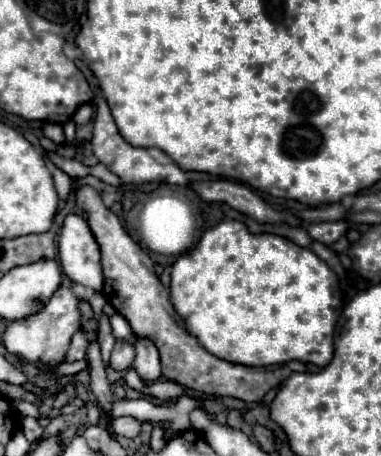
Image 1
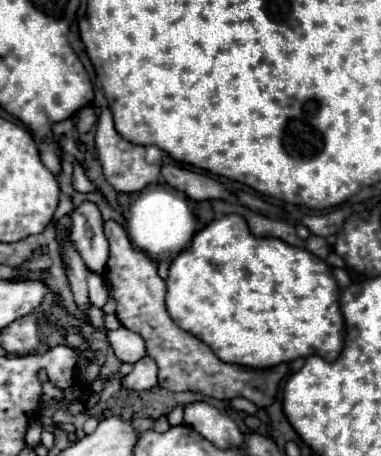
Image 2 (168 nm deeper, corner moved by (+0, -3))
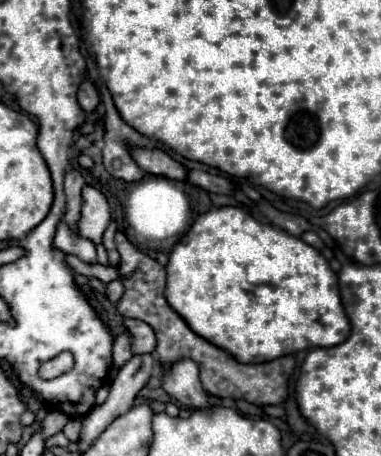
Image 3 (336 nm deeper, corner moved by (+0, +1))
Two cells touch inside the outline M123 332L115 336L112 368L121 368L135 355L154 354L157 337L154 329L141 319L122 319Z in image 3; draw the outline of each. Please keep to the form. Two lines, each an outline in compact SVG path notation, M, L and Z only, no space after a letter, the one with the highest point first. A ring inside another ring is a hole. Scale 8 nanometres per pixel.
M125 318L122 319L122 327L131 333L133 344L131 348L133 354L154 354L157 346L157 337L154 329L141 319Z
M124 329L115 336L112 368L121 368L133 356L131 344L133 344L133 338L127 330Z

